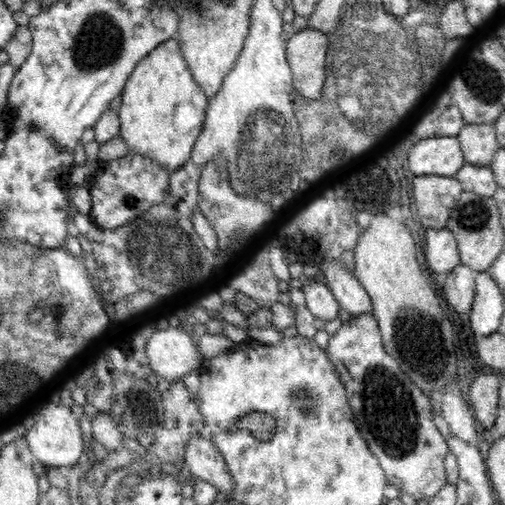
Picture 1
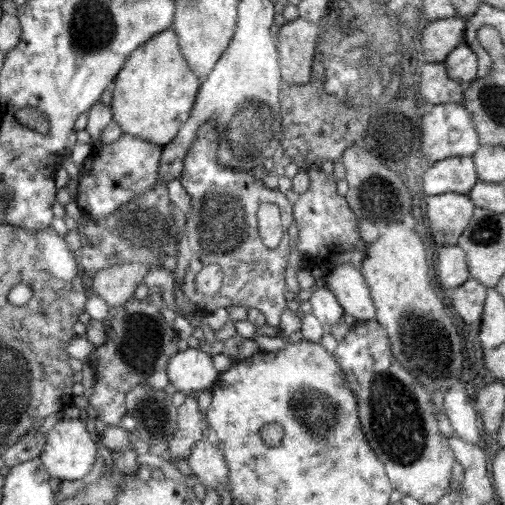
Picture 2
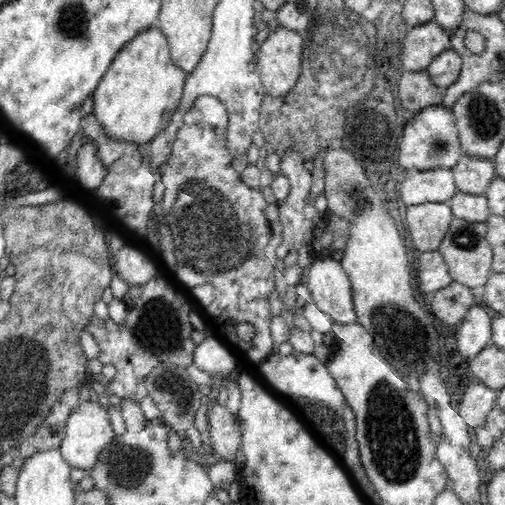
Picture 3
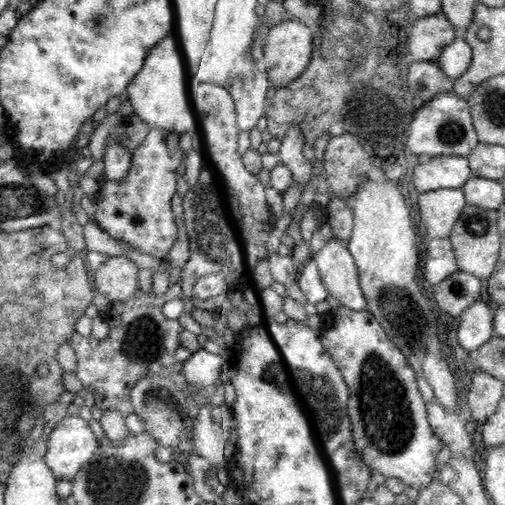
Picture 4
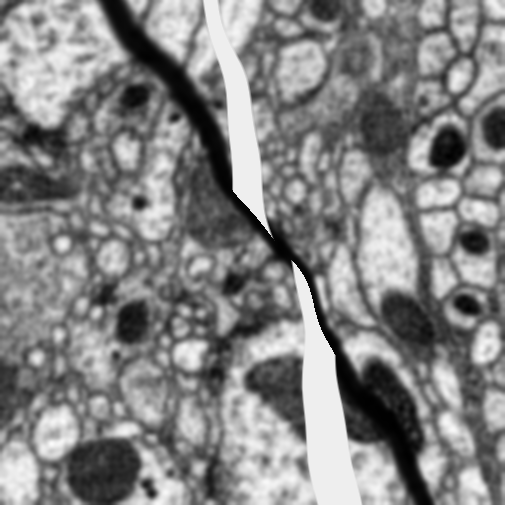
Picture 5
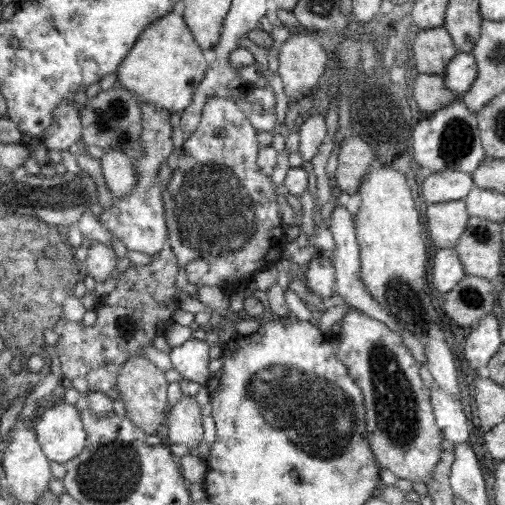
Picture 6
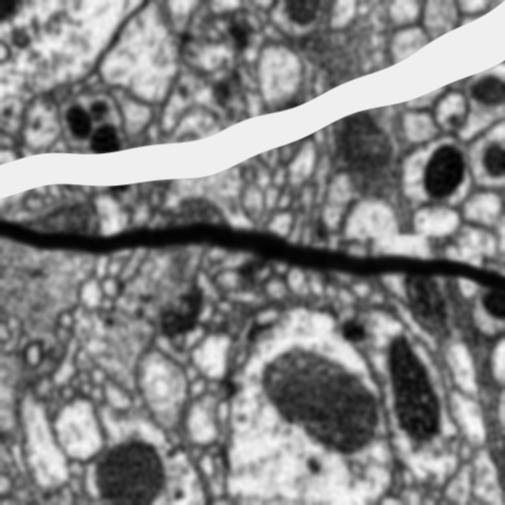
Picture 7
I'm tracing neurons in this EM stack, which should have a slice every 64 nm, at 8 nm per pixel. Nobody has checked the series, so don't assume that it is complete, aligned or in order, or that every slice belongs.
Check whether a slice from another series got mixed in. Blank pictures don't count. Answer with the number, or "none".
none

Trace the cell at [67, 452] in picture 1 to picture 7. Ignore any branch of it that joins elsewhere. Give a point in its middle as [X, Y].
[78, 428]

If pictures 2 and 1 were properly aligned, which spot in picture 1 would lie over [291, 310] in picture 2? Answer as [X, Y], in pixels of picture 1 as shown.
[280, 297]

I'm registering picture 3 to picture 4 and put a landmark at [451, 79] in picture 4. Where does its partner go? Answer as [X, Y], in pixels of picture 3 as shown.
[440, 92]

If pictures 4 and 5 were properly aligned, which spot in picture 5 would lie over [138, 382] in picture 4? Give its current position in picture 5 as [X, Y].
[128, 368]

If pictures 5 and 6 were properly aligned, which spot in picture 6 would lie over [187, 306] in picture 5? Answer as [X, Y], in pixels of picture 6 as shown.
[186, 314]

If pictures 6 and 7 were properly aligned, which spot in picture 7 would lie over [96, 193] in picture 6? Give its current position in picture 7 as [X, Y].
[84, 228]

